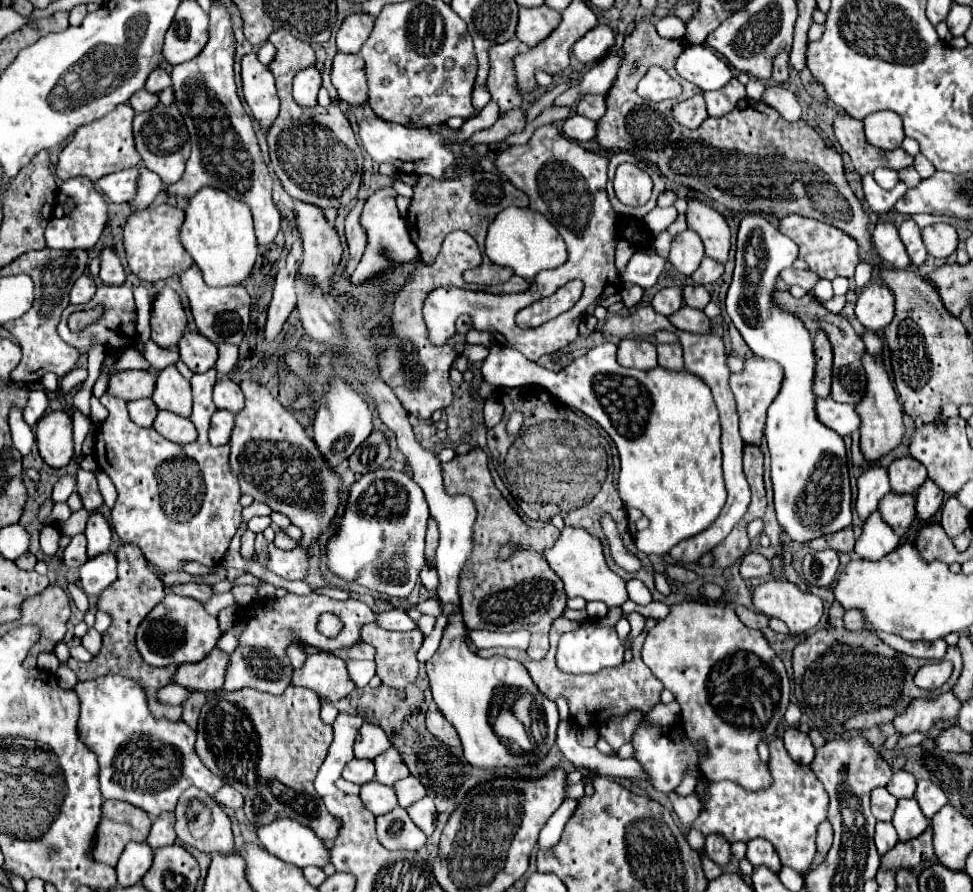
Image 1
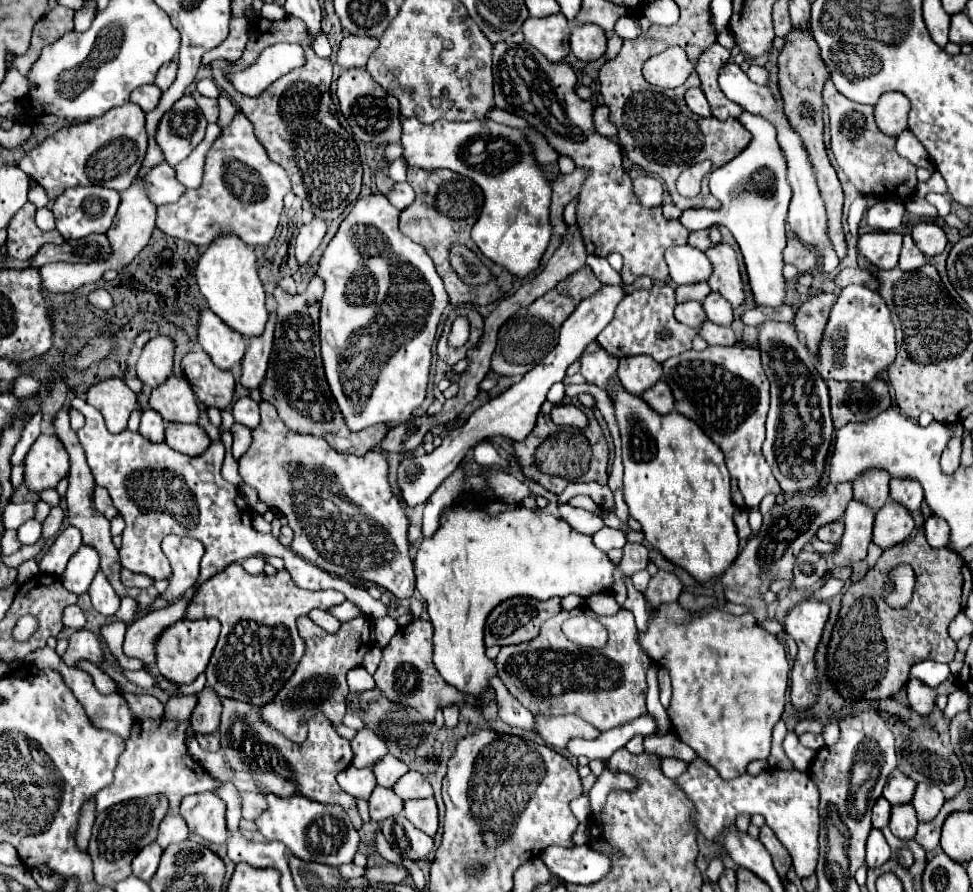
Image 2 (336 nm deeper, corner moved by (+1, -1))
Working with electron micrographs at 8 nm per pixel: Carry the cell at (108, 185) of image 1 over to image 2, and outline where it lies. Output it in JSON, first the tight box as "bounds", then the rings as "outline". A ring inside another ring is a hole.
{"bounds":[147,162,185,206],"outline":[[[167,162],[155,166],[147,174],[147,192],[149,198],[159,206],[159,204],[171,204],[179,200],[179,196],[185,192],[185,186],[177,180],[175,168],[169,166]]]}

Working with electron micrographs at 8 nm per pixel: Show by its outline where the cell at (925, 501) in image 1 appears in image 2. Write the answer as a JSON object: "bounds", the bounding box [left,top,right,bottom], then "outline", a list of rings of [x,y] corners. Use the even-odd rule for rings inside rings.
{"bounds":[925,516,949,548],"outline":[[[929,516],[925,520],[925,534],[931,548],[945,548],[949,544],[949,524],[939,516]]]}

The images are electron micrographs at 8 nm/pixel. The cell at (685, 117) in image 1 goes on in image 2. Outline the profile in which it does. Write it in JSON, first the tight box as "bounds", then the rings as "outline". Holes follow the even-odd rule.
{"bounds":[685,88,711,116],"outline":[[[689,88],[689,90],[685,92],[685,102],[687,102],[687,106],[689,106],[695,114],[699,114],[699,116],[711,116],[709,102],[707,102],[707,98],[705,98],[705,94],[703,94],[701,88]]]}

